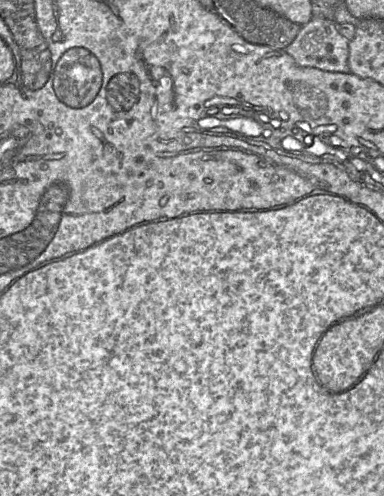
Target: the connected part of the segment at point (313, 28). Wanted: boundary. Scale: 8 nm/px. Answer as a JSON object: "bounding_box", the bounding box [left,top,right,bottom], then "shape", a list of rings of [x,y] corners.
{"bounding_box":[284,18,349,73],"shape":[[[312,18],[302,25],[294,41],[284,49],[302,67],[312,67],[328,72],[349,73],[349,41],[338,31],[332,20]]]}

